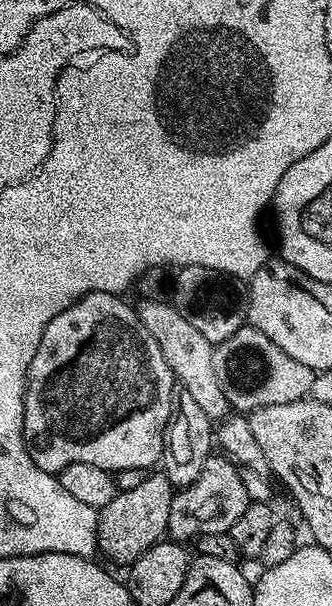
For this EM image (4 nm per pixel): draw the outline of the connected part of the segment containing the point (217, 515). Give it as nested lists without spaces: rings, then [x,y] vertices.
[[[211,455],[205,463],[200,479],[175,492],[166,532],[179,543],[190,543],[209,533],[229,533],[232,523],[240,519],[244,507],[248,507],[250,502],[250,496],[244,491],[239,466],[225,455]]]

